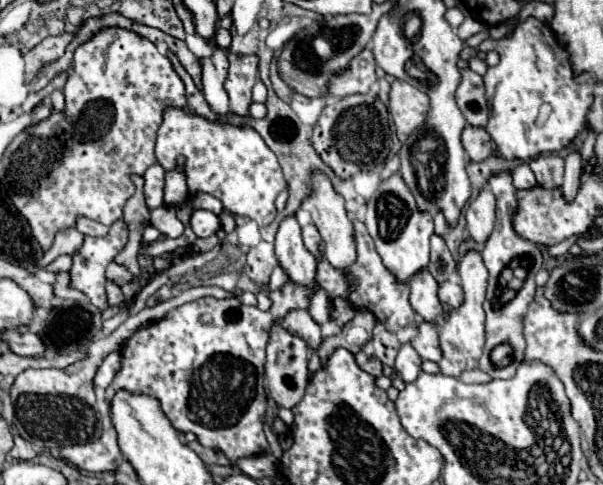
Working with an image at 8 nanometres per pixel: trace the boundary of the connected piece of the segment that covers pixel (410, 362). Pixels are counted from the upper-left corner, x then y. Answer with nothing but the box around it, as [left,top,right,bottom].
[394,343,422,383]

